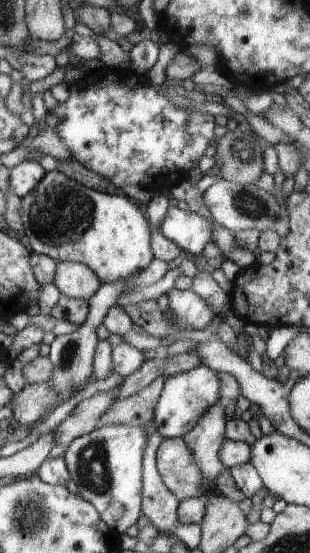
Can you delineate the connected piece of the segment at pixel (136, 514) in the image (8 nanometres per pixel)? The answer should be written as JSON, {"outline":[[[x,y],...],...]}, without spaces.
{"outline":[[[107,425],[93,429],[67,446],[61,457],[68,466],[70,479],[76,483],[79,495],[96,507],[108,527],[119,534],[125,533],[143,515],[142,459],[148,447],[148,433],[138,426]]]}

